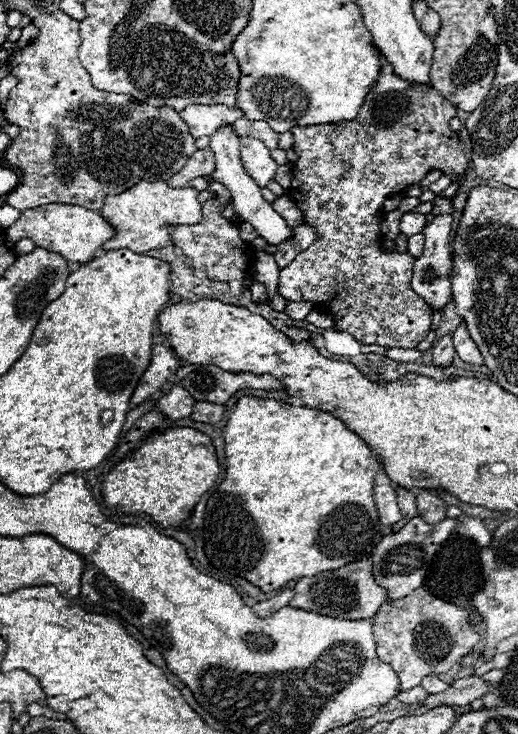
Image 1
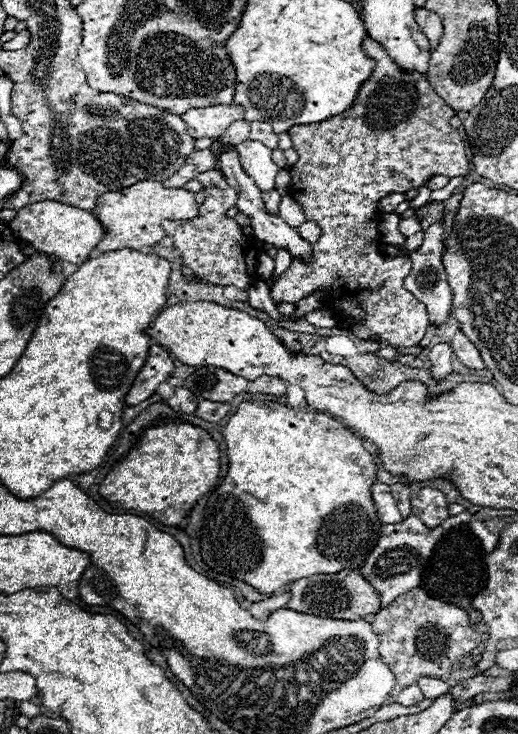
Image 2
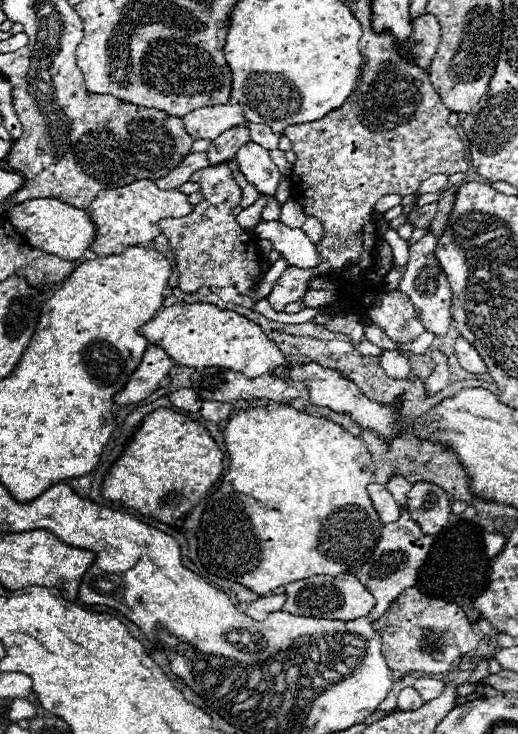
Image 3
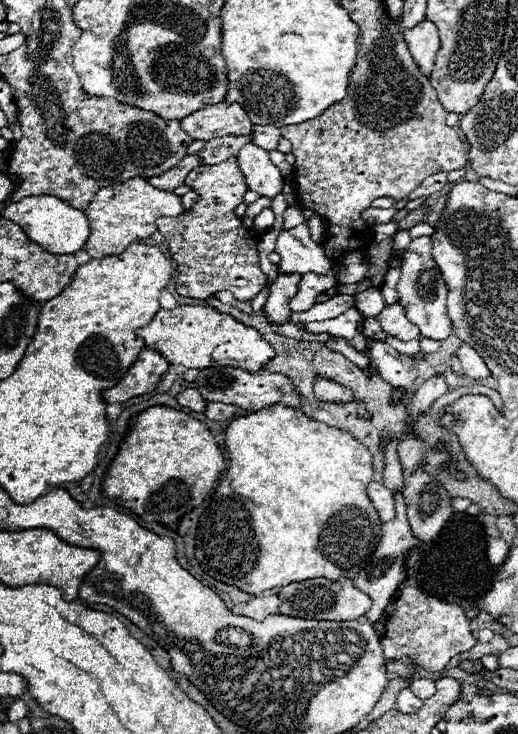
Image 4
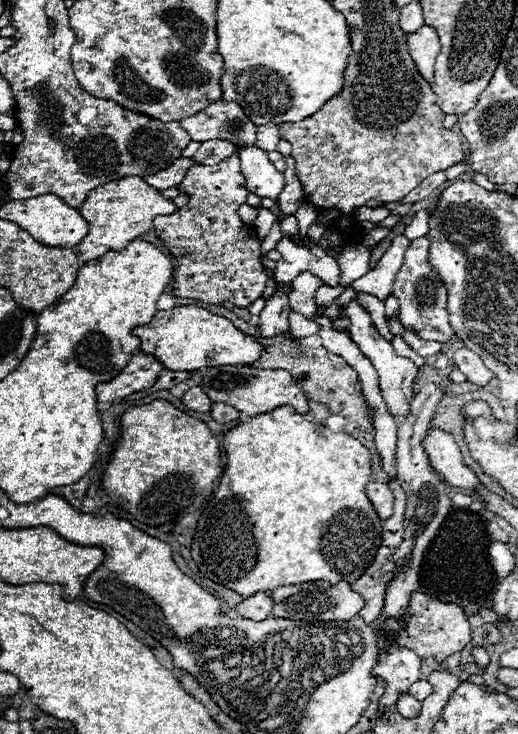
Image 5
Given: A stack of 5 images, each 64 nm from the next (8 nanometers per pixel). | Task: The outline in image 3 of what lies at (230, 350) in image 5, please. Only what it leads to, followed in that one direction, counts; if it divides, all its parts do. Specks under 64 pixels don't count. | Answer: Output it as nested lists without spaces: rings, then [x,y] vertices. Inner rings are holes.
[[[176,304],[162,308],[156,318],[138,330],[152,346],[160,346],[176,364],[188,368],[220,366],[254,378],[284,364],[284,354],[266,338],[262,328],[248,318],[220,310],[214,304]]]

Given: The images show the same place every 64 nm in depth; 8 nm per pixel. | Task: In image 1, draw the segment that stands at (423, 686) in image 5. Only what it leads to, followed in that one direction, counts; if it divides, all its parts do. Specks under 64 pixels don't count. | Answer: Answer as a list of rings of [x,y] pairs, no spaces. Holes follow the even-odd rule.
[[[426,676],[426,678],[420,682],[420,686],[422,686],[428,694],[440,694],[440,692],[444,692],[444,690],[448,688],[448,684],[446,684],[444,680],[436,678],[436,676]]]

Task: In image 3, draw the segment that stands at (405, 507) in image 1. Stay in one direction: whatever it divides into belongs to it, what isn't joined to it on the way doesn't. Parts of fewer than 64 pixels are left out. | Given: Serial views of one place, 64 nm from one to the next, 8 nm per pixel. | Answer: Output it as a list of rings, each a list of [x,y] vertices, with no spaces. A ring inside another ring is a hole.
[[[396,474],[394,478],[390,478],[386,482],[386,488],[390,488],[394,500],[398,502],[398,506],[406,506],[406,492],[410,490],[410,484],[406,478],[402,478],[400,474]]]

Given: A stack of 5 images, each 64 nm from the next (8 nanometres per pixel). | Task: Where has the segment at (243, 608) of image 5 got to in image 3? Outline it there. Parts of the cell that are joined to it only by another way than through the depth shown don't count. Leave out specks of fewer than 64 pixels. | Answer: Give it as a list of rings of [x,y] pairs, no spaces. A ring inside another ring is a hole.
[[[278,594],[278,596],[260,596],[258,600],[254,600],[254,602],[248,604],[248,608],[244,610],[244,614],[250,616],[250,618],[254,618],[254,620],[264,620],[268,614],[282,610],[284,602],[286,602],[284,594]]]

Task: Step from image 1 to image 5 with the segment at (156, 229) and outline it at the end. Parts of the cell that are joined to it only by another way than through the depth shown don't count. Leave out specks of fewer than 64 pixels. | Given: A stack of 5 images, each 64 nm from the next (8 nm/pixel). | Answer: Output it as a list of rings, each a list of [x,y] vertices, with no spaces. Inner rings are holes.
[[[126,176],[126,178],[114,180],[114,182],[102,184],[102,186],[94,188],[88,194],[88,198],[84,200],[82,208],[78,208],[82,218],[88,222],[88,234],[80,240],[80,244],[74,250],[86,262],[100,258],[108,250],[122,250],[122,248],[126,248],[126,244],[130,240],[152,230],[154,216],[170,214],[174,210],[176,210],[176,206],[168,198],[160,196],[156,188],[150,188],[138,176]]]

